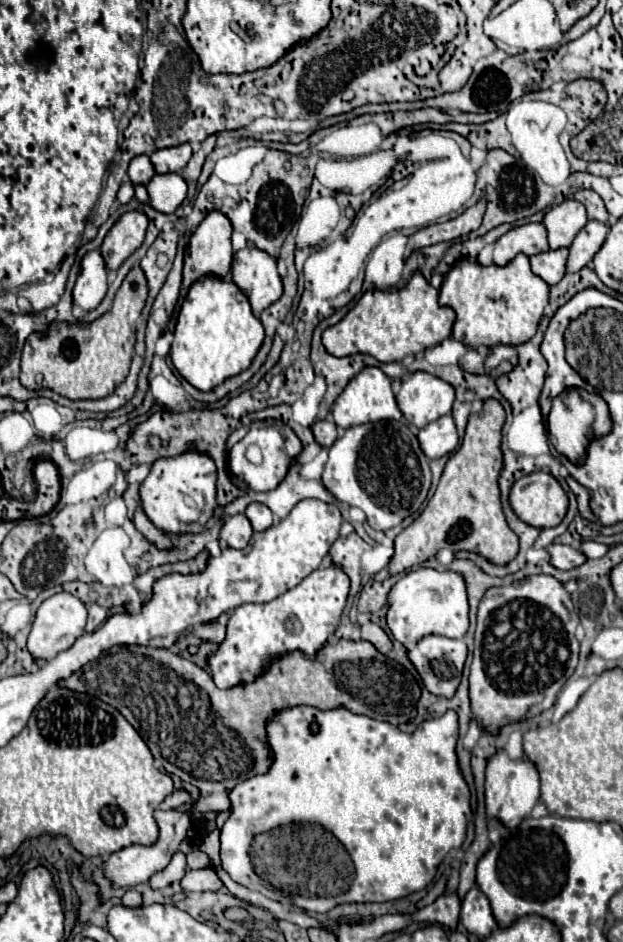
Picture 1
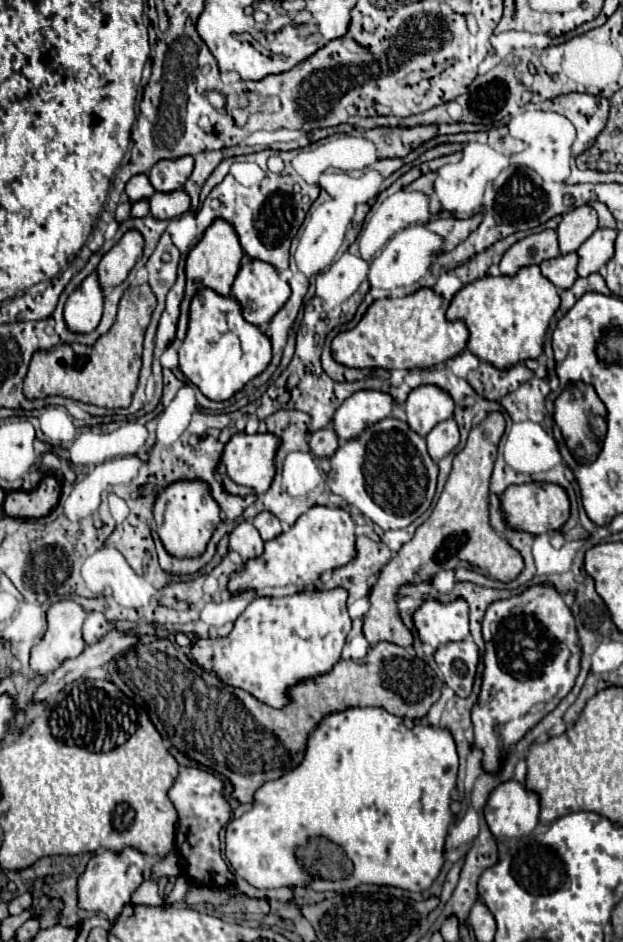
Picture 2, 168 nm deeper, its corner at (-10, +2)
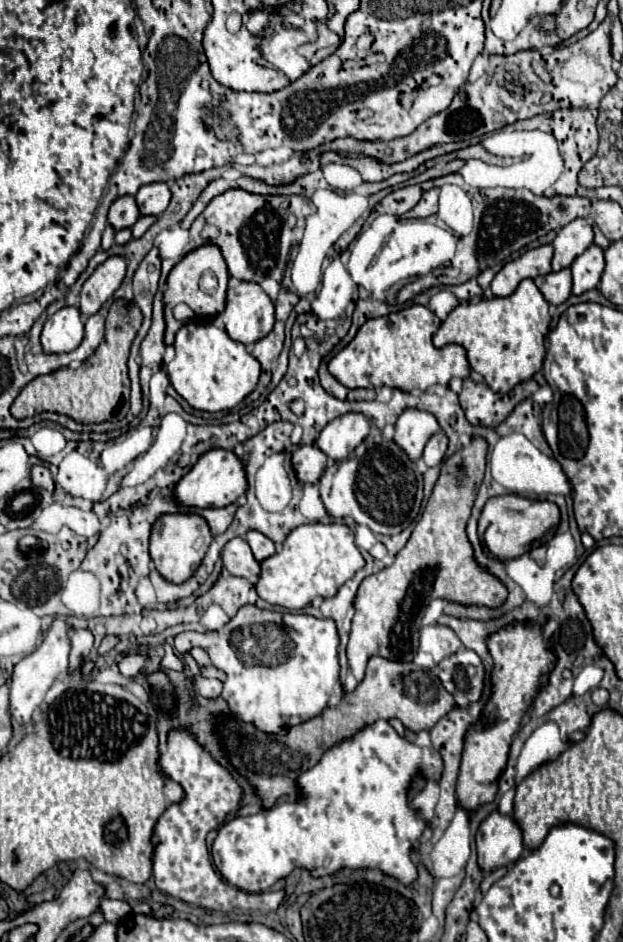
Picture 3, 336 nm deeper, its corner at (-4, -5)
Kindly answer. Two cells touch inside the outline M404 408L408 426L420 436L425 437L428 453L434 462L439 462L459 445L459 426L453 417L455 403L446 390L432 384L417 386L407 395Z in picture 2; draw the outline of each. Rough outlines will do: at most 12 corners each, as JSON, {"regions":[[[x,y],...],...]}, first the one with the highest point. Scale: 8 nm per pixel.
{"regions":[[[412,389],[404,408],[408,426],[425,437],[453,417],[446,390]],[[454,417],[443,420],[425,436],[434,462],[460,442]]]}

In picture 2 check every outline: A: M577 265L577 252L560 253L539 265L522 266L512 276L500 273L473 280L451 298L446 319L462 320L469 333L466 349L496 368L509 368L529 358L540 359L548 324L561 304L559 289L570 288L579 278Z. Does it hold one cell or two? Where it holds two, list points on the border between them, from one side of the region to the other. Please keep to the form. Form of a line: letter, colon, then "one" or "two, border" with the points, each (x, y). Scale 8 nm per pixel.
A: two, border (539, 264), (540, 271), (558, 289)

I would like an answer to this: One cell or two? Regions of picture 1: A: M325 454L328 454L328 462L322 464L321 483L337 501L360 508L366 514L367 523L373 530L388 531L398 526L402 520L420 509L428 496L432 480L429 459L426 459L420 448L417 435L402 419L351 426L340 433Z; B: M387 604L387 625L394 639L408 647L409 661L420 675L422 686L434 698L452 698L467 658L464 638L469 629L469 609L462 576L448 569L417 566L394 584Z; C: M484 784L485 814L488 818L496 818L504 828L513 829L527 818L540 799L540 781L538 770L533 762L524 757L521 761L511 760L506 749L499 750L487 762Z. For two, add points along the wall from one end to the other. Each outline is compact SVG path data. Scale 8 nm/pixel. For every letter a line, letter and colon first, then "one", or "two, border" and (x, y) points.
A: one
B: two, border (463, 639), (431, 633), (408, 647)
C: one

